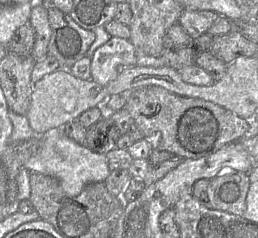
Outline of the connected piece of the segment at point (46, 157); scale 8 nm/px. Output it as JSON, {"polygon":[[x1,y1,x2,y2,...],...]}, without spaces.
{"polygon":[[61,129,49,130,42,136,39,150,28,159,24,168,31,173,40,173,57,179,66,195,75,197,83,188,93,182,104,182,111,170,106,156,80,145,62,133]]}

